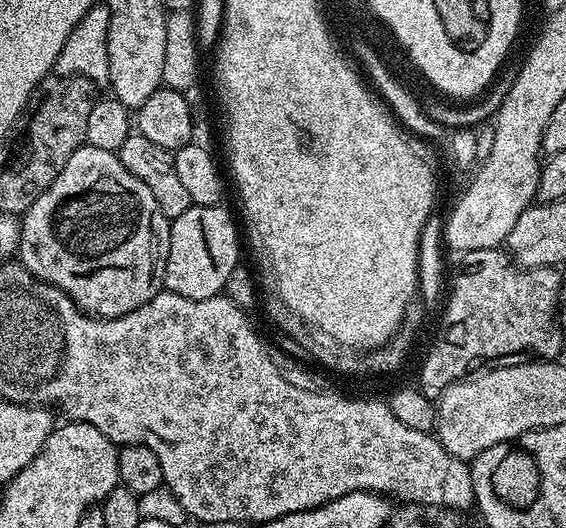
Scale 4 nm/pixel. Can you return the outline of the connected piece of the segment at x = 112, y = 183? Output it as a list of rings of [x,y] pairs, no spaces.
[[[87,143],[80,145],[78,151],[74,151],[74,155],[70,155],[70,159],[66,159],[66,167],[62,167],[58,179],[54,179],[54,183],[50,183],[50,187],[46,187],[46,191],[42,191],[42,195],[38,195],[38,199],[34,199],[34,203],[23,213],[20,221],[19,264],[23,265],[24,270],[30,276],[37,277],[47,285],[58,287],[80,310],[93,317],[121,317],[142,307],[142,303],[150,303],[150,299],[154,299],[154,295],[158,295],[164,289],[164,272],[169,251],[170,218],[162,215],[162,207],[158,207],[158,202],[151,191],[146,188],[146,183],[142,183],[142,179],[134,179],[134,175],[130,175],[130,171],[126,171],[126,167],[122,167],[116,153],[102,151],[102,147],[94,147]]]

